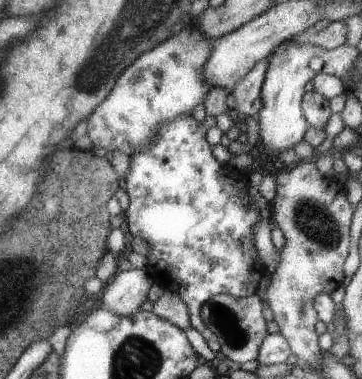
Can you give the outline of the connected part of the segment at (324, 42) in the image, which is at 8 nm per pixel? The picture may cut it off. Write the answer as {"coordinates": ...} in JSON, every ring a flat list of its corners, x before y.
{"coordinates":[[342,20,330,21,329,25,321,31,315,31,313,27,295,33,285,40,295,41,295,43,305,43,305,45,317,45,321,49,331,50,337,46,345,44,345,27]]}

